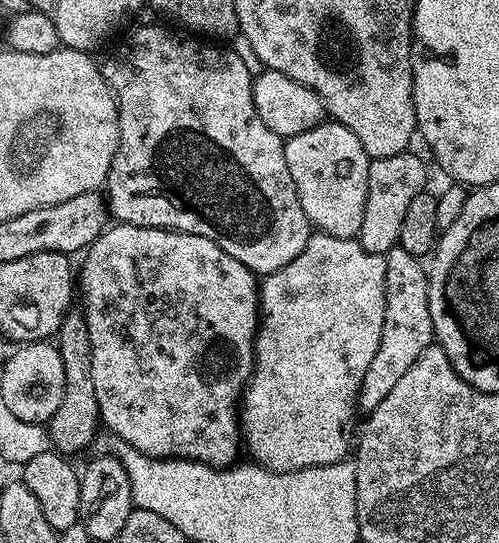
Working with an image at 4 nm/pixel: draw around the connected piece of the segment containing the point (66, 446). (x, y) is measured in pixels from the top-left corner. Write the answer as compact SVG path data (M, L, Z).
M72 308L64 316L56 335L56 345L63 364L66 365L66 387L60 408L56 408L48 423L51 447L63 456L75 456L100 431L98 405L96 404L96 388L92 381L92 348L88 340L86 317L81 309Z

